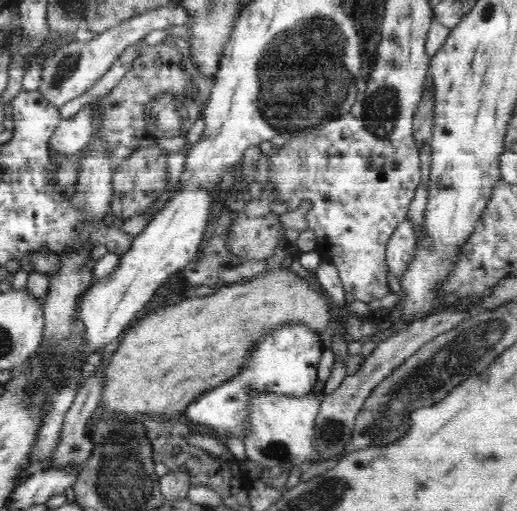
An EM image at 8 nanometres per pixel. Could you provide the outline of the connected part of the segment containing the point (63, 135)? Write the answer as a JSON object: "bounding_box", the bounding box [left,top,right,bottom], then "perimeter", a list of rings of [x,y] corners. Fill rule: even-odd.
{"bounding_box":[50,105,95,156],"perimeter":[[[84,105],[71,118],[62,119],[50,141],[53,151],[64,153],[66,156],[82,151],[90,143],[95,131],[92,115],[94,108]]]}

